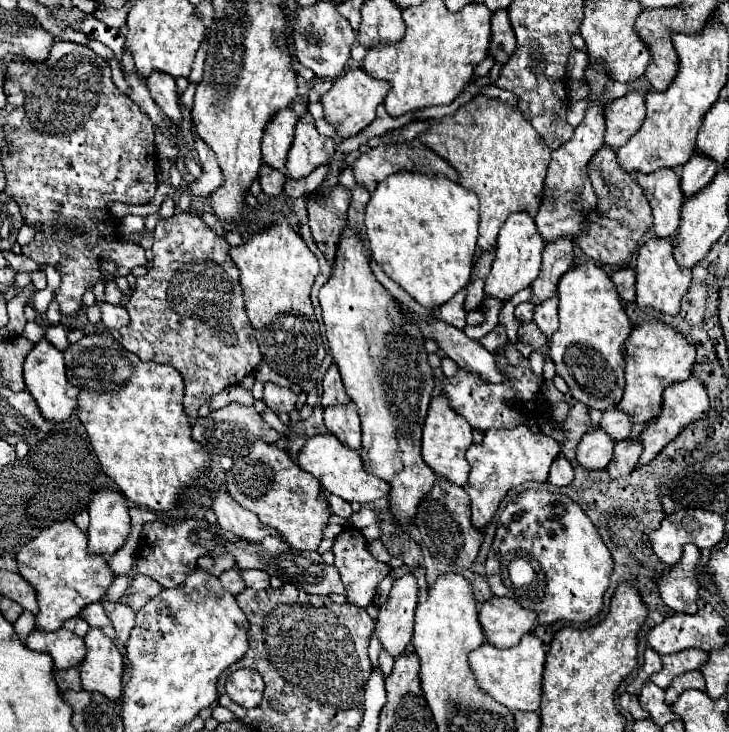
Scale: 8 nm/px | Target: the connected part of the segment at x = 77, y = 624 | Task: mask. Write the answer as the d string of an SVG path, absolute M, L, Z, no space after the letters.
M75 616L73 620L67 620L67 622L63 624L63 628L71 630L71 632L75 632L77 636L81 636L81 638L83 638L91 626L89 626L89 624L87 624L87 622L85 622L81 616Z

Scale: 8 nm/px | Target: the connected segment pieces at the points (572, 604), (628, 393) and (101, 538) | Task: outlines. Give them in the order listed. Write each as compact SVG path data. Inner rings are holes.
M527 488L517 494L515 500L511 500L505 510L499 516L497 532L491 544L491 550L487 554L485 574L489 580L489 586L495 596L509 596L515 598L521 606L527 610L535 610L539 616L539 624L551 624L557 620L571 620L571 622L587 622L589 618L597 616L603 608L603 594L609 586L609 574L613 570L613 560L599 538L599 532L595 532L595 526L587 518L587 514L581 510L577 502L567 498L565 494L549 492L543 488ZM513 558L527 558L535 568L535 580L523 588L517 588L513 584L507 584L503 580L503 574L507 574L507 566Z
M645 320L635 326L627 340L627 356L625 356L625 392L623 400L617 408L627 410L635 422L647 422L661 412L663 390L673 382L687 380L693 374L693 364L697 356L697 346L691 344L683 334L675 332L669 324L661 320Z
M99 488L89 496L89 546L97 554L115 554L129 534L129 508L115 488Z

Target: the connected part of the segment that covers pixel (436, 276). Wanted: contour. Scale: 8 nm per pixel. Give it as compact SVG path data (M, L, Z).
M395 172L379 182L365 208L365 228L375 262L419 304L435 308L467 286L477 248L479 198L443 174Z

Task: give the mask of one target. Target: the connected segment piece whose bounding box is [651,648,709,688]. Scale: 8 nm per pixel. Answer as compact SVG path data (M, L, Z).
M695 648L661 656L663 670L659 674L653 674L651 682L655 682L661 688L667 688L667 686L671 686L673 678L677 678L685 672L691 672L691 670L701 670L707 664L707 658L709 658L707 652L695 650Z

